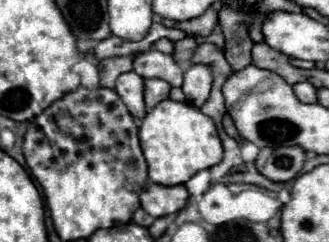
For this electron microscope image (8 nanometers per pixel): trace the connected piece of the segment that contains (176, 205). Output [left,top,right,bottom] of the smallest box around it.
[140,182,188,218]

